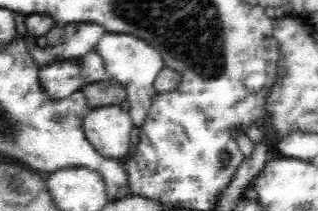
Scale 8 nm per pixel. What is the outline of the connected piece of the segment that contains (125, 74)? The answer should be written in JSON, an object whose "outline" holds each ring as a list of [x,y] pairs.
{"outline":[[[104,34],[95,48],[105,63],[106,75],[121,84],[126,91],[125,106],[135,127],[141,127],[149,113],[153,98],[157,95],[154,82],[159,70],[164,66],[163,59],[155,47],[131,34]]]}

